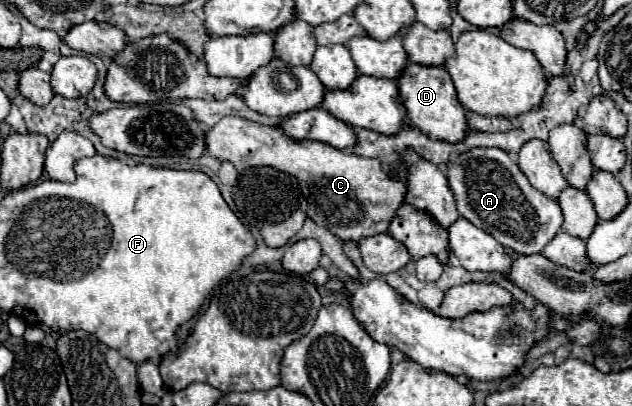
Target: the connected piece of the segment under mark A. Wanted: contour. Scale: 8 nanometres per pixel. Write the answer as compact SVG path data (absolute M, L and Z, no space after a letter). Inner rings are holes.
M470 149L448 163L448 175L460 215L520 255L542 253L562 229L564 215L560 205L534 189L520 167L502 149Z

